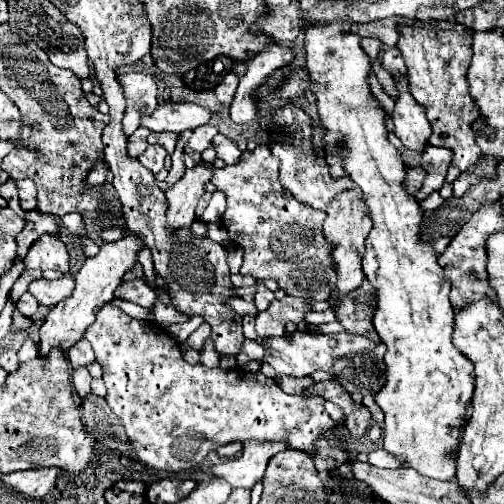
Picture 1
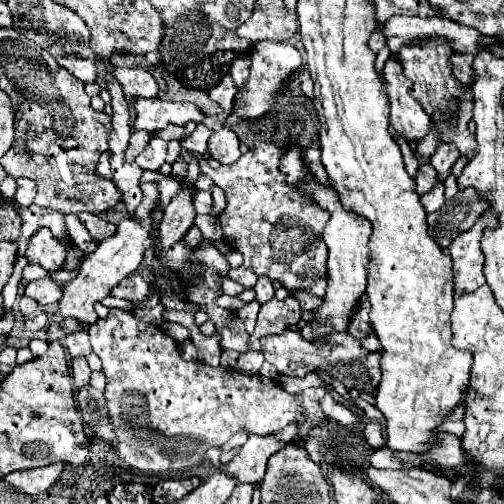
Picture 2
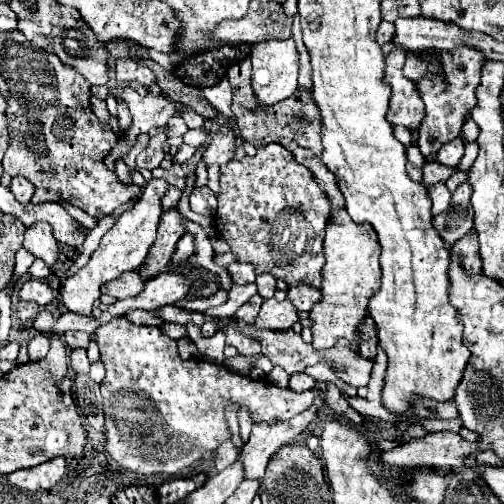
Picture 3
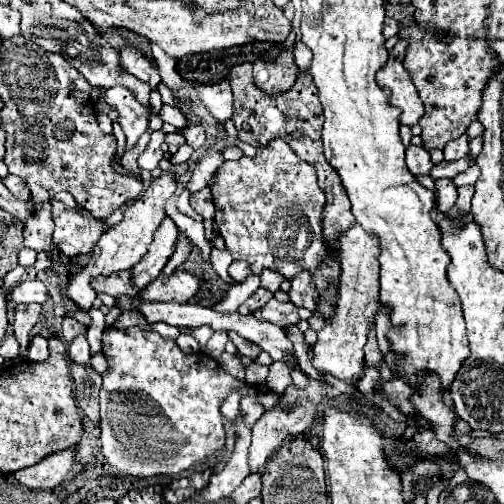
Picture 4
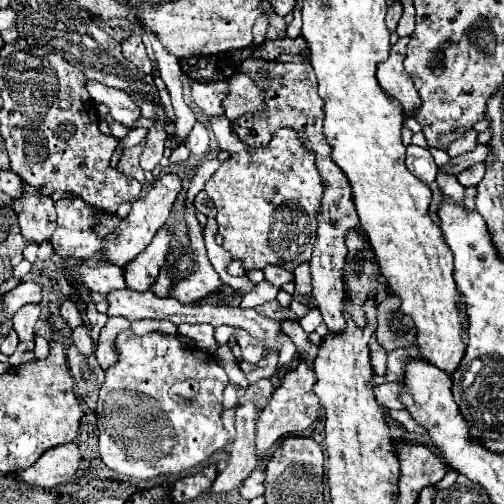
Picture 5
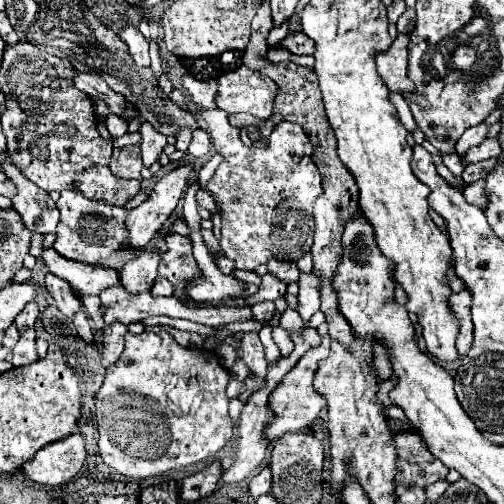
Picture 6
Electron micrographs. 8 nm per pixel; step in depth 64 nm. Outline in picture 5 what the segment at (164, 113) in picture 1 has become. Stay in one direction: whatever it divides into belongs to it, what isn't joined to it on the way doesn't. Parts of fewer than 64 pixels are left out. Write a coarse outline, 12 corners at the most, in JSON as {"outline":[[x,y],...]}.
{"outline":[[86,80],[96,104],[106,104],[112,118],[132,128],[140,108],[124,90]]}

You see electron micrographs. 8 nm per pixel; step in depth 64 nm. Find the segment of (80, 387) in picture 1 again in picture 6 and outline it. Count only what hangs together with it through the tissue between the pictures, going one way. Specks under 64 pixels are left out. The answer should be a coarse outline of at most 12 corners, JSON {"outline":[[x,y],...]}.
{"outline":[[82,310],[72,316],[76,332],[88,342],[94,340],[94,330]]}

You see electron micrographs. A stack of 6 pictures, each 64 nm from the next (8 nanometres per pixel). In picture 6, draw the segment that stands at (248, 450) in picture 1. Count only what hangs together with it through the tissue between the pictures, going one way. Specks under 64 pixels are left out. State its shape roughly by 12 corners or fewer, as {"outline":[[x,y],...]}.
{"outline":[[324,336],[284,376],[270,404],[268,440],[300,432],[326,406],[312,380],[330,352]]}

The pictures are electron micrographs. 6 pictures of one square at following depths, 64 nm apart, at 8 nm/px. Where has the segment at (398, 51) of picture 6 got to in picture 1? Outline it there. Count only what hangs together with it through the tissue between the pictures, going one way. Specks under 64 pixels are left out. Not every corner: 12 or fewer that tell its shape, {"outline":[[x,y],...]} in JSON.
{"outline":[[402,74],[394,78],[398,98],[394,134],[408,150],[422,152],[432,134],[424,108],[408,92]]}

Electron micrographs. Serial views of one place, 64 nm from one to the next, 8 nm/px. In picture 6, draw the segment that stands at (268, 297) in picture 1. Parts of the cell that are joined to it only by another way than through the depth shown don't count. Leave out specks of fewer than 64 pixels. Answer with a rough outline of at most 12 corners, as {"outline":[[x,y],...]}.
{"outline":[[268,260],[268,272],[284,282],[296,282],[296,262]]}

